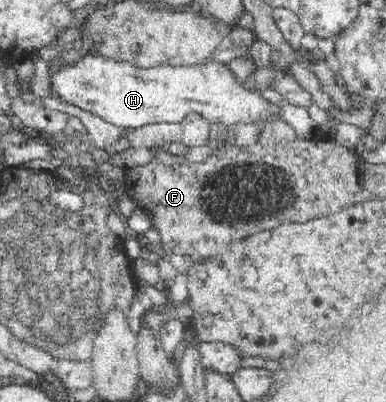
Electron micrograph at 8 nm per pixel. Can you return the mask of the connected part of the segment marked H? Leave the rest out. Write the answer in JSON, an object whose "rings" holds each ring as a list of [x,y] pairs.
{"rings":[[[90,54],[73,66],[53,73],[51,80],[56,94],[115,126],[139,128],[155,122],[174,124],[180,123],[187,114],[199,114],[221,130],[248,122],[257,128],[265,128],[267,122],[283,121],[283,104],[270,102],[251,92],[245,81],[239,80],[225,62],[212,58],[201,66],[155,65],[141,68]]]}

